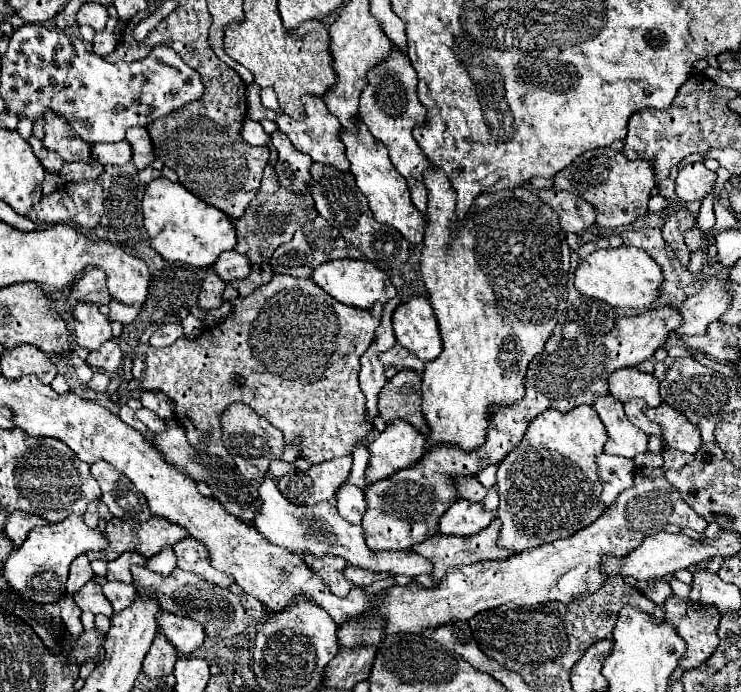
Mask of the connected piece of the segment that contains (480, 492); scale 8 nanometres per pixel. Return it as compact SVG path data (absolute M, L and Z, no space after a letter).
M468 476L468 478L454 478L454 486L460 494L460 498L466 498L470 502L482 502L482 498L486 496L486 488L476 480L476 476Z

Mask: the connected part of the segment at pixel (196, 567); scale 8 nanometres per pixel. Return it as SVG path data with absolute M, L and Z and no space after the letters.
M192 538L180 540L178 544L174 544L174 554L178 558L180 570L194 572L194 574L202 576L202 580L206 580L210 584L218 584L222 588L228 588L234 584L232 576L222 574L216 568L212 568L206 548L202 548L202 544L198 544L196 540L192 540Z

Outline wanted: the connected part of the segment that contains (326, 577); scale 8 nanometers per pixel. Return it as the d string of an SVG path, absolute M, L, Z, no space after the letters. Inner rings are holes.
M304 556L304 562L310 570L314 570L330 588L330 592L334 592L336 596L348 596L348 592L352 590L352 584L344 578L344 568L346 568L346 560L342 560L340 556L326 556L326 558L316 558L316 556Z

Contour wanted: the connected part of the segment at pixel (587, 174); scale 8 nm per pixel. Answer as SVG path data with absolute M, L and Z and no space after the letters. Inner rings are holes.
M596 148L580 154L570 166L560 170L554 178L554 190L566 190L572 192L574 196L584 198L596 208L596 224L602 228L618 228L624 224L630 224L642 216L648 214L648 198L650 198L650 188L656 186L654 182L654 168L652 162L646 160L626 160L622 152L614 152L612 148Z

